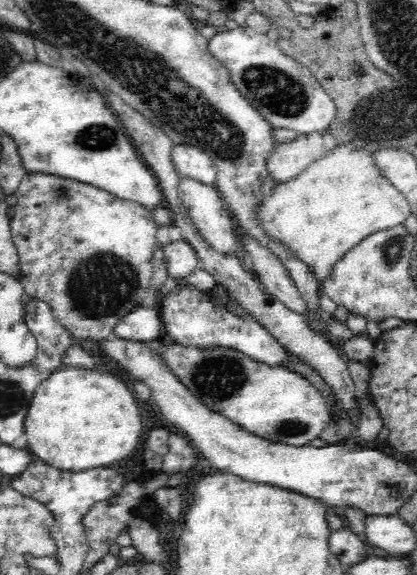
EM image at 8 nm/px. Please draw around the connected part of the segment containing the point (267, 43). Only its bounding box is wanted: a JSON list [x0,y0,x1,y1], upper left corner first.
[209,26,337,134]

